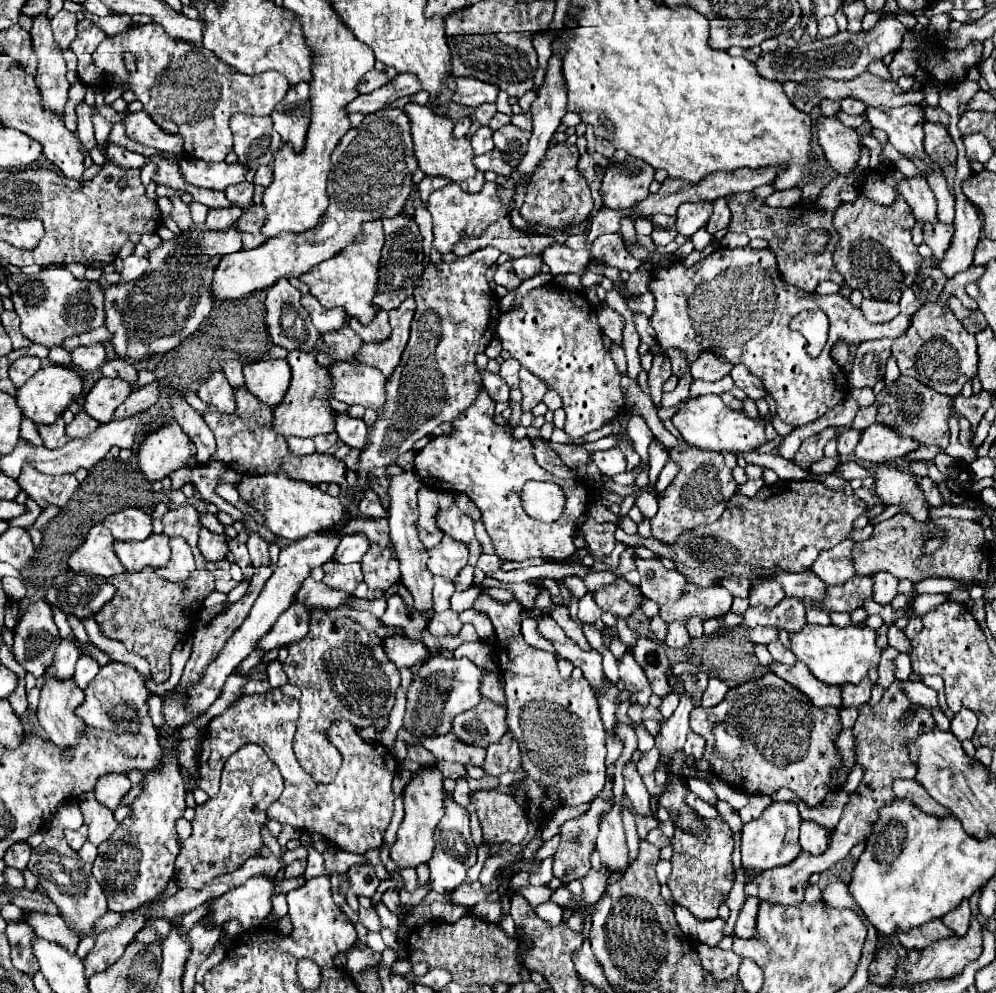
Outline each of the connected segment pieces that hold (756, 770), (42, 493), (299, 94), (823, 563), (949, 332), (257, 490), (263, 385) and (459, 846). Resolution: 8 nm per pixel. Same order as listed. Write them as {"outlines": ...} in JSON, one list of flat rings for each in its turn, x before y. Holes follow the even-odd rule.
{"outlines":[[[766,673,756,681,730,689,724,701,712,709,694,709,690,713,690,729,706,739,706,749,710,749,706,759,712,763,712,771,732,789,750,795,772,795,776,789,786,787,808,807,818,807,834,789,832,771,842,765,840,751,834,745,842,731,840,709,814,707,802,691,774,673],[716,723,730,723,746,735,746,755,742,755,738,763,722,763,722,759,714,755,712,727]],[[30,465,22,467,22,475,18,477,18,483,20,483,22,491,30,499,34,499,42,509,48,505,64,507,78,487,78,481,74,475,48,477,48,475,38,473]],[[298,83,290,87,286,97,274,107,272,119,274,129,282,135,282,141,292,143,296,151,302,151,310,125,308,83]],[[844,539,842,543,822,551,814,565,810,567,826,585,842,585,854,577,854,561,852,561,852,539]],[[926,303,914,317,908,331,894,339,892,355,898,359,900,373,914,377,942,395,958,395,966,381,978,371,976,339,968,333,954,313,940,303]],[[286,471,252,475,252,477,244,475,238,483,238,493,244,503,252,505,266,519,266,527,274,535,290,541,296,541,326,529,334,529,344,515,344,507,338,501,338,497,330,497,328,493,322,493,316,485,296,481,290,475,286,475]],[[262,359,244,365,246,389,262,403,276,407,290,385,290,365,286,359]],[[452,799,444,801,444,817,434,829,434,853,428,861,430,867,430,883,436,893,448,893,454,887,462,885,466,881,466,871,476,863,476,843,470,835,468,825,468,811,454,803]]]}

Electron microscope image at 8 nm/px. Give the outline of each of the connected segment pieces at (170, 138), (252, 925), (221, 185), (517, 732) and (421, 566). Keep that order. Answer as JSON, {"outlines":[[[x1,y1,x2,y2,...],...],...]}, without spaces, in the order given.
{"outlines":[[[138,111,138,113,130,113,128,117,124,117,124,125,126,125,126,135,142,145,154,147,162,153,172,153,182,157,182,135,172,135,166,133,162,129,158,129,158,125,150,119,150,115,146,111]],[[254,875,244,885,228,891,218,899,210,899,212,925,224,925,228,919,240,919,244,931,256,929,272,911,274,877]],[[184,157,180,161,180,171,182,171,184,179,196,187,224,191,226,187,230,187,234,183,242,183,248,173,248,167,240,165,240,163,232,163,232,165,228,165,226,161,206,163,200,159]],[[512,599,508,603,494,601,494,613,488,613,494,633,496,633,496,659,504,679,504,693,508,705,508,727,520,743,522,751,522,769,526,771,526,779,514,783,512,787,524,791,528,795,528,815,534,817,538,823,544,823,560,805,582,805,590,803,596,793,602,791,606,783,604,773,604,757,606,757,606,733,598,713,598,701,594,697,592,687,586,681,562,679,556,667,554,653,538,651,528,645,520,633,522,623,522,605]],[[418,473,410,475,400,475,400,477,392,477,390,479,390,487,388,487,388,495,390,495,390,539,394,543,394,551,398,555,400,561,400,571,402,571,402,583,408,587,408,591,414,597,414,609,418,613,424,613,428,619,430,615,434,615,432,609,432,589,434,589,434,577,432,573,426,569,426,561,428,561,428,553,424,549,424,545,418,539,418,529,416,529,416,521,418,521,418,505,416,505,416,493,422,487,422,479,418,479]]]}

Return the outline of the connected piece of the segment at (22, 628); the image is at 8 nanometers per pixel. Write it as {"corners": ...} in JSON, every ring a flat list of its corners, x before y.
{"corners":[[44,601,30,603,14,627,14,659,38,679,50,667,58,641,52,609]]}

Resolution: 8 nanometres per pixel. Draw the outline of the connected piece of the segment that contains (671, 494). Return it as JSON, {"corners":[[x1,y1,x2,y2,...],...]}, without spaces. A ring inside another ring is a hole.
{"corners":[[668,447,668,455,670,455,670,461,674,461,680,467,680,471,672,479,672,483,658,495,658,513,650,521,652,535,664,543,672,543,684,531,698,525,708,525,714,519,718,519,726,509,726,503,738,489,738,483,734,481,732,471,724,465,722,453,700,451,694,447],[686,505,710,505,710,507,690,509]]}

